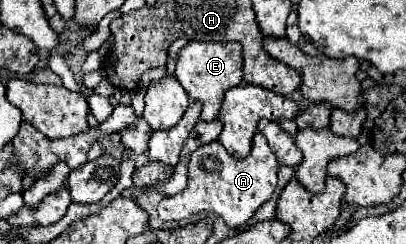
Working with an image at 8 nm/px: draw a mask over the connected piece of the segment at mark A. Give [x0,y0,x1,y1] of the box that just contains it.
[157,133,279,227]

